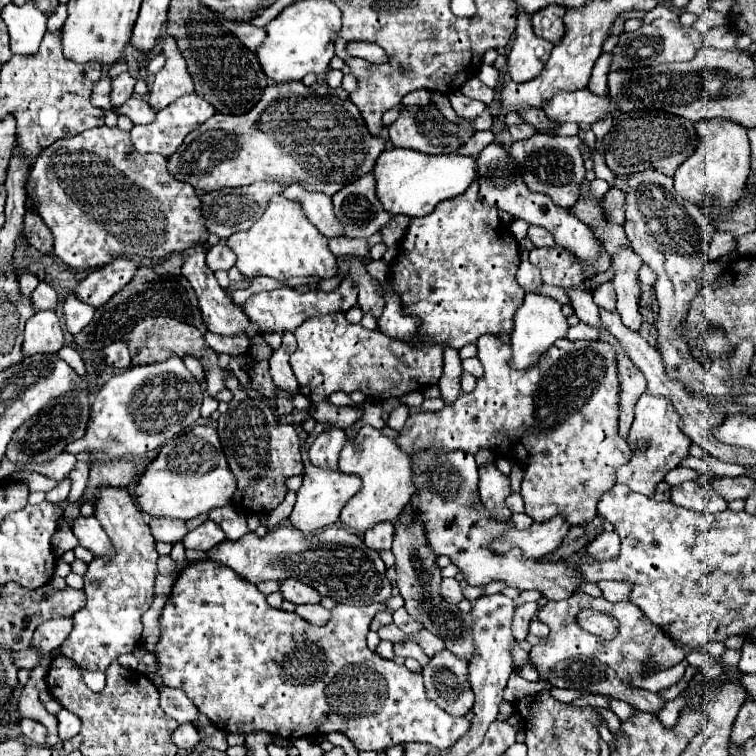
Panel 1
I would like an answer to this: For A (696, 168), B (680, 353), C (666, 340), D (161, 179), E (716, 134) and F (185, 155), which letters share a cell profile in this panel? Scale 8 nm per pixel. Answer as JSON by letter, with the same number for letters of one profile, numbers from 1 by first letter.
{"A":1,"B":2,"C":2,"D":3,"E":1,"F":4}

